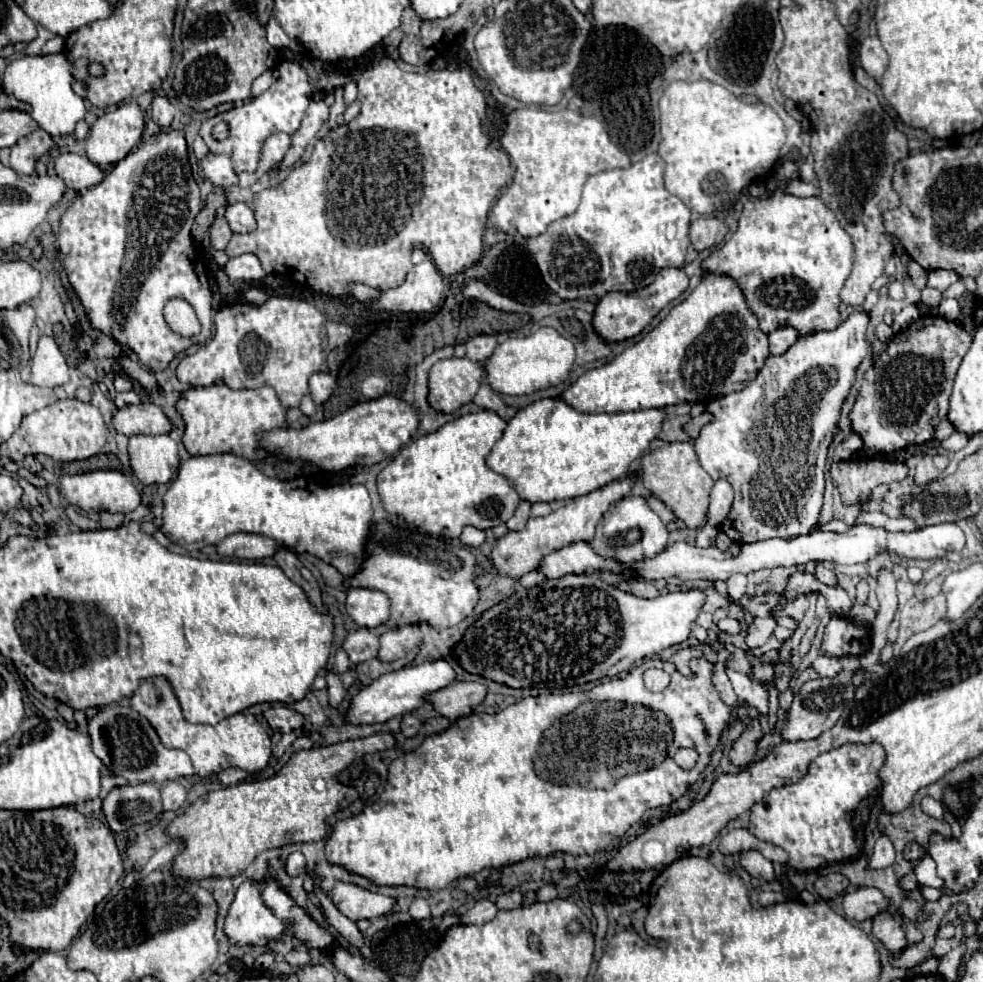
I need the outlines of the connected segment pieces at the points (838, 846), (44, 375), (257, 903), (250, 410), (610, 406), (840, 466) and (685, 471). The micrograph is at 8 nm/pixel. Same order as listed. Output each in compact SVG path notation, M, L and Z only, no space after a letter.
M848 743L818 755L804 779L770 791L752 807L748 831L762 841L782 847L790 857L790 867L798 871L814 871L858 855L860 843L850 827L850 811L878 787L878 767L882 767L882 763L884 751L878 743Z
M40 337L38 349L32 359L30 383L38 387L56 387L70 381L66 357L58 349L54 337Z
M246 879L236 889L236 897L228 909L226 927L224 927L224 933L228 935L228 939L234 945L268 945L270 941L278 939L288 929L288 923L282 921L280 917L276 917L274 911L264 905L264 901L262 901L262 889L264 887L266 887L266 881Z
M212 383L208 387L194 387L180 393L180 399L176 401L176 409L184 419L184 435L182 443L190 455L210 455L210 453L232 453L250 461L258 461L254 457L262 455L260 447L260 435L278 427L286 425L288 407L284 407L276 395L276 391L268 385L258 389L232 389L226 383Z
M704 273L698 287L684 301L672 307L672 311L648 335L624 349L610 363L586 371L566 391L560 393L560 399L582 413L622 413L638 409L662 409L678 403L708 403L714 401L714 379L716 397L740 391L746 387L746 375L750 383L762 369L762 363L768 359L768 355L768 337L760 331L758 319L750 311L736 279L724 273Z
M864 457L832 463L832 483L838 487L844 503L866 501L878 483L890 483L906 477L908 467L898 461Z
M666 443L660 449L654 449L642 457L642 481L674 515L686 523L690 529L698 529L708 511L708 495L712 491L712 477L700 467L692 443Z

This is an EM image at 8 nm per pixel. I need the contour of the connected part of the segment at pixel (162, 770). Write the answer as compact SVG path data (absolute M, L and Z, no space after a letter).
M110 705L98 711L88 723L88 733L92 737L94 753L114 775L124 777L128 783L162 783L168 779L194 775L194 767L186 751L162 747L150 723L128 705Z

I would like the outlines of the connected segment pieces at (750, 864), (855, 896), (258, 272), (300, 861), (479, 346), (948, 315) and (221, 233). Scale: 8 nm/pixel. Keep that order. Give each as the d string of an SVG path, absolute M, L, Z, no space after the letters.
M746 851L740 855L740 865L758 879L766 879L766 881L774 881L774 867L772 863L758 851Z
M860 887L860 889L844 895L842 909L844 909L846 917L864 921L864 919L872 919L878 911L888 909L888 899L876 887Z
M244 253L240 257L230 259L226 263L224 271L230 277L230 281L236 281L236 279L242 279L242 281L258 281L258 279L264 279L266 277L266 271L262 269L258 257L252 255L252 253Z
M290 853L286 863L284 863L284 869L290 877L300 877L306 873L306 857L302 853Z
M476 335L466 343L466 357L478 363L484 363L496 349L498 341L494 335Z
M942 297L942 301L940 301L940 305L938 305L936 311L938 311L938 315L942 315L944 319L954 321L954 319L958 319L958 315L960 315L960 303L958 303L956 299Z
M218 213L216 219L210 225L210 243L212 243L212 247L214 249L224 249L230 241L230 235L232 235L232 231L230 231L224 215Z

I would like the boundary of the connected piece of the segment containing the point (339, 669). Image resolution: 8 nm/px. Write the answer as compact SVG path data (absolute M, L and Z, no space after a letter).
M340 649L338 653L336 653L336 657L334 657L334 661L332 661L332 671L336 673L336 675L340 675L340 673L344 673L344 671L348 671L352 667L352 663L348 661L348 657L346 657L346 653Z

